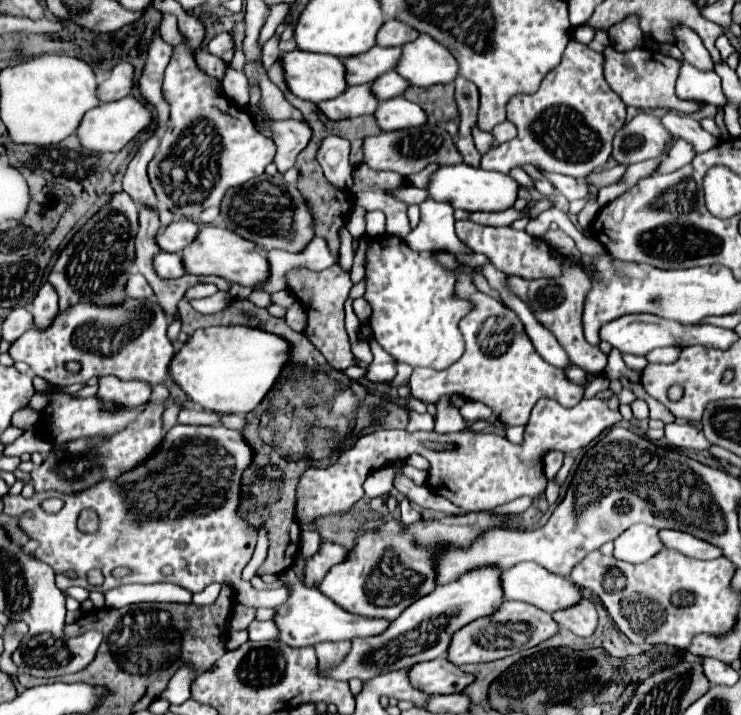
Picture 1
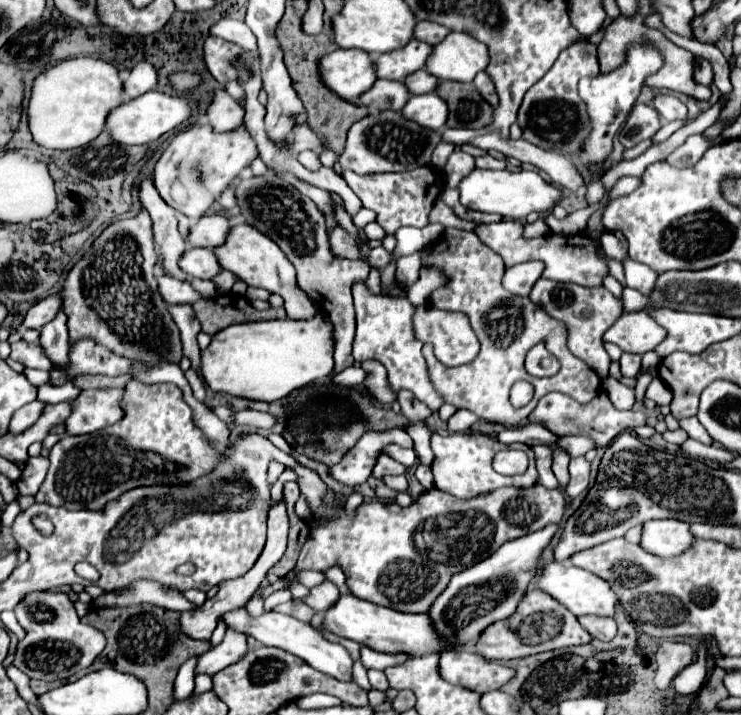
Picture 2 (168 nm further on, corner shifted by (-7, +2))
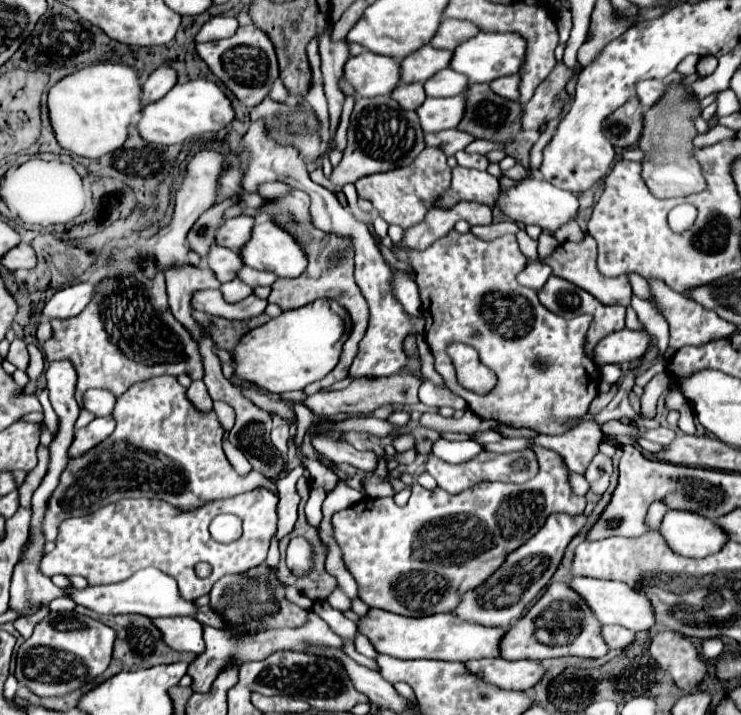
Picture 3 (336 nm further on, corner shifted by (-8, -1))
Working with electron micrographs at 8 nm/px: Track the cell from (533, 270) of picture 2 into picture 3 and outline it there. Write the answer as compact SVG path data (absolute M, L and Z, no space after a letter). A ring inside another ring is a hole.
M532 261L526 265L526 269L518 275L518 283L524 285L524 287L530 287L530 289L540 289L548 277L552 275L552 267L548 267L548 263L542 263L542 261Z

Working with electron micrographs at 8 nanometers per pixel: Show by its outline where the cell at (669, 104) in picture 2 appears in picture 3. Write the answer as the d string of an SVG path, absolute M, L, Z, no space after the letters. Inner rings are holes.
M640 81L640 85L636 85L636 95L642 103L642 107L650 107L654 105L662 95L664 95L664 83L662 81Z

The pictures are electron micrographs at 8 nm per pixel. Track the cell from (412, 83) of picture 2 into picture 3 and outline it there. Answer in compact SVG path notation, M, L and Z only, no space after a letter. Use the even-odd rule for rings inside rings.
M442 69L440 73L436 73L426 81L424 89L428 97L454 97L454 95L464 95L468 85L470 85L468 77L452 69Z

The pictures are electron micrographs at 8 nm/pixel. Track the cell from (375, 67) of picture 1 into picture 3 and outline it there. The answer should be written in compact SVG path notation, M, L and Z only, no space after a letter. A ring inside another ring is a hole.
M426 45L424 49L418 49L416 53L408 55L400 67L402 67L402 81L404 83L424 83L440 69L448 67L448 61L452 61L452 51L448 49L436 49L432 45Z

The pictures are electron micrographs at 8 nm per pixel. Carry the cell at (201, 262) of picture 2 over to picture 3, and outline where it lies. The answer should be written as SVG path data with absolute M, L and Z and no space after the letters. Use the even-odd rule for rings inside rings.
M212 247L206 257L210 269L216 273L216 277L226 283L236 277L236 273L244 267L244 261L240 261L240 253L226 249L226 247Z

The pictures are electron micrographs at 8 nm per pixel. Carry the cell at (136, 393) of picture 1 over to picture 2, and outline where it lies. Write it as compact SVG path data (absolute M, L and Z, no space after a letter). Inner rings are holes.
M125 388L83 390L71 404L73 412L65 422L67 434L89 434L119 422L125 414L121 408Z

